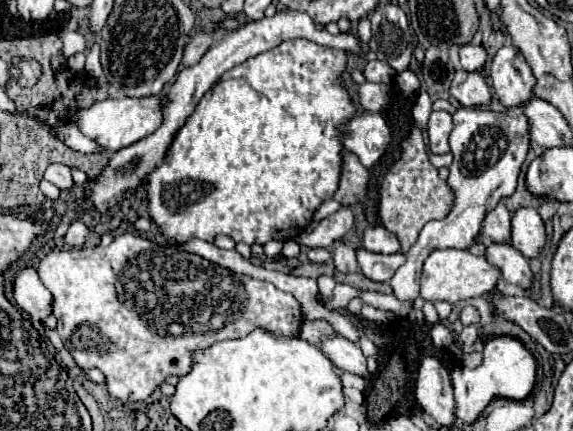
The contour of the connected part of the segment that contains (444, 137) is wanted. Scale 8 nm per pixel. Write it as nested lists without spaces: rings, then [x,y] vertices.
[[[434,110],[430,114],[428,122],[428,140],[430,140],[430,150],[434,154],[446,154],[450,152],[448,146],[448,136],[452,132],[452,116],[446,110]]]

